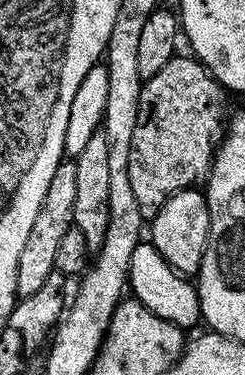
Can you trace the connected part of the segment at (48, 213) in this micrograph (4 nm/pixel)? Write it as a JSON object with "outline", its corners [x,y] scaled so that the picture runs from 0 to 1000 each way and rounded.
{"outline":[[[257,427],[229,448],[229,469],[212,469],[196,491],[196,512],[180,512],[180,544],[163,565],[147,565],[147,597],[131,597],[131,619],[114,619],[114,651],[98,651],[98,672],[82,672],[73,795],[131,789],[131,779],[151,779],[180,760],[180,747],[224,728],[229,672],[245,661],[245,640],[261,640],[261,619],[298,605],[306,544],[310,448],[298,429]]]}

